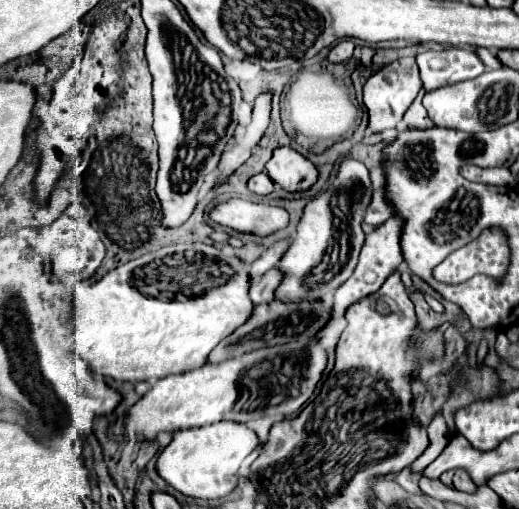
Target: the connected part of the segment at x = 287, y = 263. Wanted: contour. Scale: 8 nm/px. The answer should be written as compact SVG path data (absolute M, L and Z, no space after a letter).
M344 160L338 176L304 208L296 238L280 260L280 270L286 270L286 282L276 290L278 298L332 298L334 290L352 276L364 244L362 220L370 204L370 194L372 182L368 168L358 160Z

